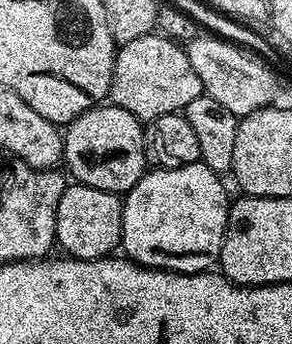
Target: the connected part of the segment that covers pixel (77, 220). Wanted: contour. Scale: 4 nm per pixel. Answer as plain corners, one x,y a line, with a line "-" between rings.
80,183
66,184
59,211
55,211
56,244
62,254
80,261
98,261
114,256
121,249
123,201
118,194
99,191

